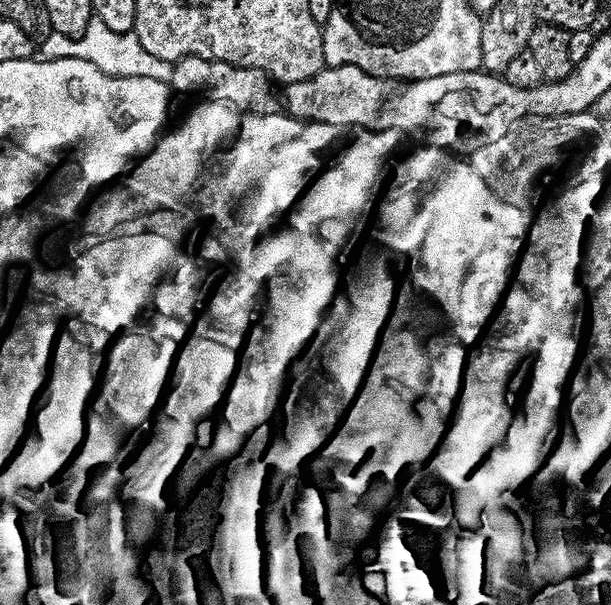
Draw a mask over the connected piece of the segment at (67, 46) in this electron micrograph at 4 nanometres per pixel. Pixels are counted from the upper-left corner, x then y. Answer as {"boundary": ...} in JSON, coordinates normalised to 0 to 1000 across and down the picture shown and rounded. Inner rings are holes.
{"boundary":[[[155,28],[147,35],[141,55],[134,55],[124,64],[87,50],[75,63],[64,66],[62,84],[74,98],[147,101],[147,107],[160,107],[167,121],[187,127],[245,127],[252,134],[272,139],[280,139],[282,134],[282,106],[265,101],[265,94],[252,94],[252,88],[242,86],[232,68],[226,68],[223,56],[187,55],[187,48],[173,48],[173,41],[167,41],[167,35]]]}

